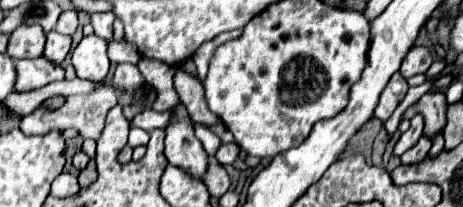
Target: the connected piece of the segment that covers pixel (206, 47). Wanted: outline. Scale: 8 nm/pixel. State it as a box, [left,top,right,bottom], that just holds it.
[192,30,242,80]

